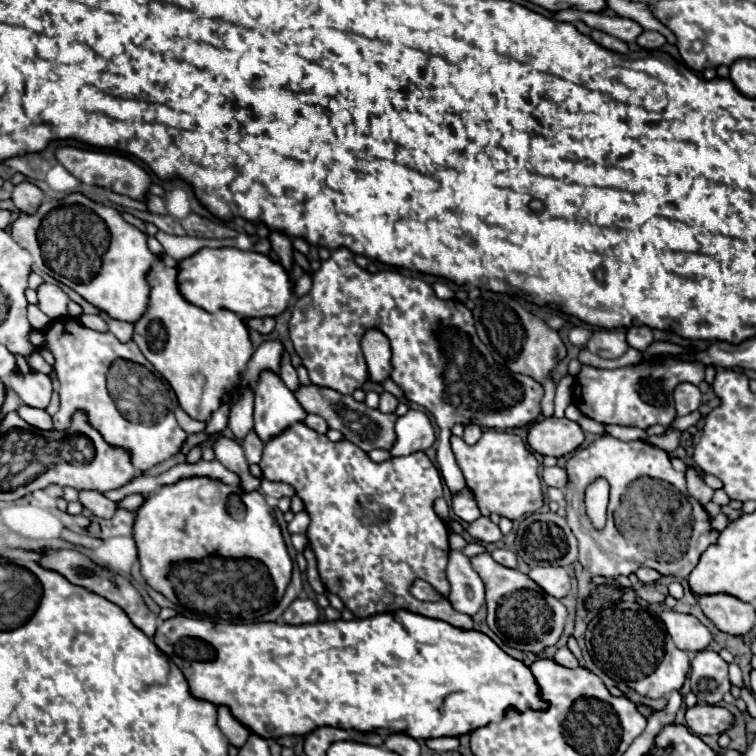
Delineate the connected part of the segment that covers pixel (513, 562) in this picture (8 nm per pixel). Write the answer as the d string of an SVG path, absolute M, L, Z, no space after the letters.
M498 548L492 552L492 558L502 564L502 566L508 566L508 568L516 568L518 566L518 560L516 560L516 554L512 550L506 550L506 548Z

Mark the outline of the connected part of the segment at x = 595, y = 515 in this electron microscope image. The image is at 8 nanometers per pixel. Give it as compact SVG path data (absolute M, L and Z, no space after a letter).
M596 478L588 488L586 488L586 514L592 520L596 530L602 530L606 524L606 508L608 508L608 500L610 500L610 488L608 488L608 480L604 478Z

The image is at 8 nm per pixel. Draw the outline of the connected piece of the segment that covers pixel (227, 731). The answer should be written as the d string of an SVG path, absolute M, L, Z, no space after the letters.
M218 706L218 726L222 734L230 740L230 744L234 744L236 748L244 746L250 736L250 730L244 724L240 724L226 706Z

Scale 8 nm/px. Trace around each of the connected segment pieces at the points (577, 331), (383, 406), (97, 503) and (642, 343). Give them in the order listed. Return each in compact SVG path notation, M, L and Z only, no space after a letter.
M572 328L570 334L568 334L568 340L570 340L574 346L580 346L580 348L586 346L588 338L590 338L590 332L588 332L586 328Z
M388 392L380 394L380 408L378 408L380 412L394 412L396 406L398 406L398 400L392 394L388 394Z
M80 490L78 500L84 508L88 508L94 516L100 516L100 518L112 518L114 512L118 510L116 502L108 500L102 492L96 492L96 490Z
M638 326L638 328L628 328L626 332L626 340L632 348L644 352L650 344L652 344L652 330L646 326Z

